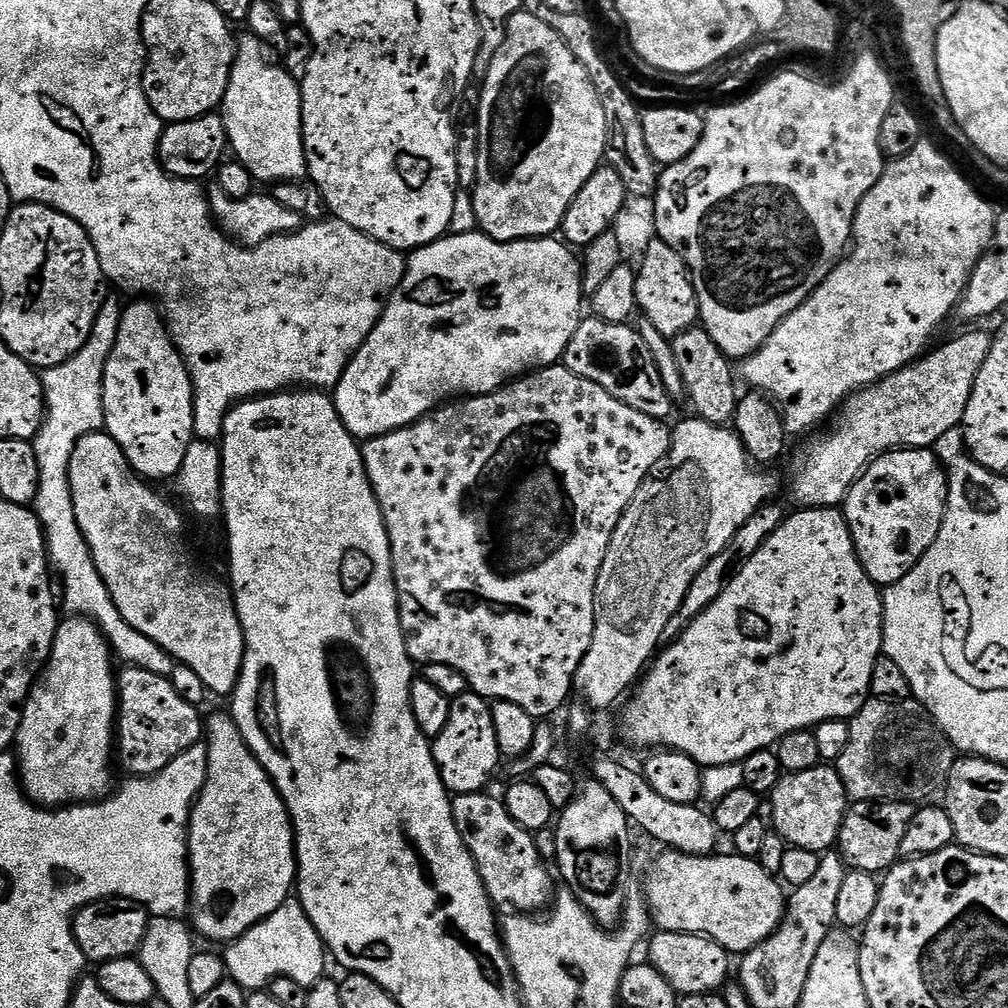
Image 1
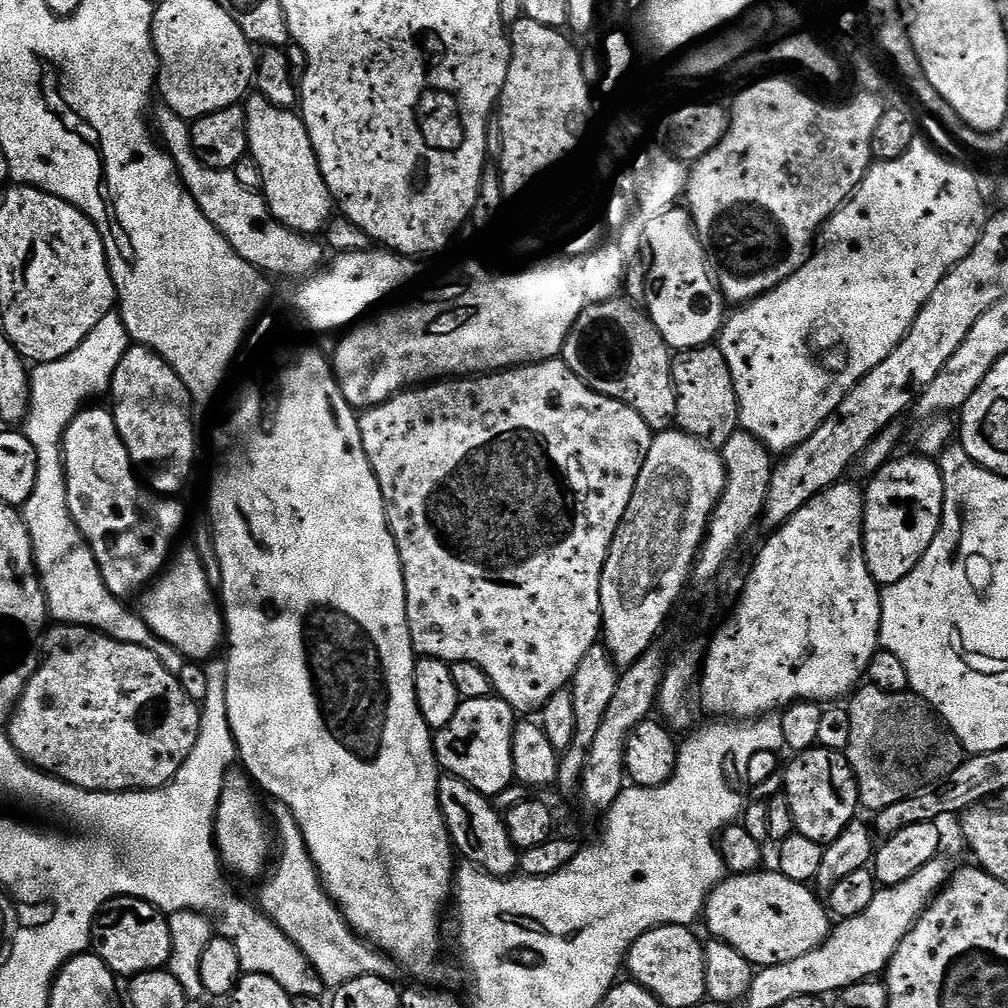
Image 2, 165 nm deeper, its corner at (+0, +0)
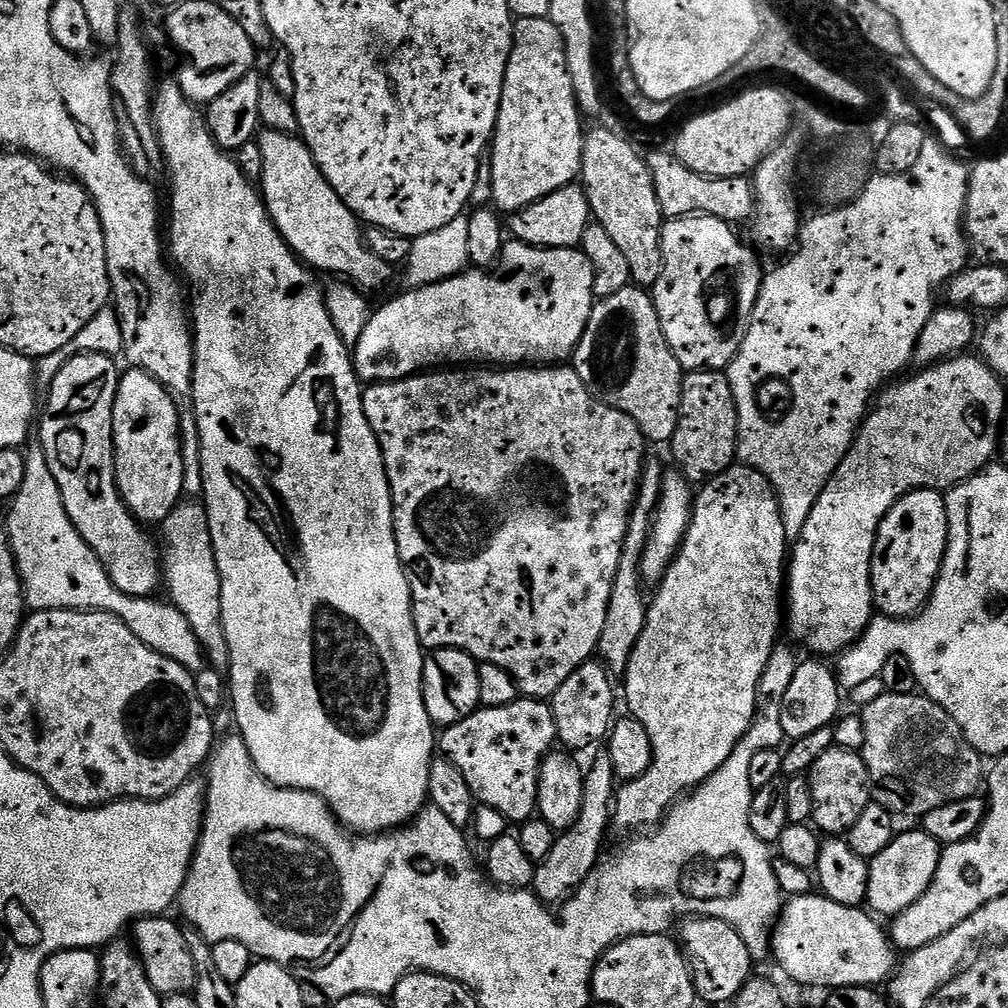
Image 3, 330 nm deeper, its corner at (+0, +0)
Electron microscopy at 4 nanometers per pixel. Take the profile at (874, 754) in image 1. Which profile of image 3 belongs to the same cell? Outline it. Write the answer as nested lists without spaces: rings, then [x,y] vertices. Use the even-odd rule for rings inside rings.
[[[881,691],[862,711],[866,742],[862,749],[864,765],[868,771],[868,782],[872,789],[872,800],[891,812],[893,817],[916,816],[922,818],[930,814],[930,810],[938,810],[938,806],[946,806],[950,802],[965,800],[968,796],[977,795],[982,784],[972,780],[972,768],[982,763],[980,753],[968,746],[958,722],[942,710],[935,702],[923,694],[894,694]]]

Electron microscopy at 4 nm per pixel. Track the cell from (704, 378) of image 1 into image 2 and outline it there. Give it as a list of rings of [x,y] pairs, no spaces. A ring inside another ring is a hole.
[[[705,346],[679,353],[672,362],[672,377],[678,398],[676,419],[679,431],[717,450],[723,449],[724,444],[730,442],[730,438],[740,428],[740,403],[734,386],[734,378],[730,378],[730,366],[726,366],[726,358],[719,347]]]

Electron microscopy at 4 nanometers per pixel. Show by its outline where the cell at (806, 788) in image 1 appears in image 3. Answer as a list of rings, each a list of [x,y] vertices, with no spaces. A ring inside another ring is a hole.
[[[835,746],[828,748],[806,773],[806,779],[810,786],[810,798],[813,799],[811,823],[817,833],[828,838],[840,838],[847,834],[854,822],[858,822],[858,814],[862,814],[872,800],[868,771],[860,752]]]

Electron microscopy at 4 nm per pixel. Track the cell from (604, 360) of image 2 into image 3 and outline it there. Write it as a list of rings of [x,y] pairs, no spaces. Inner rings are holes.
[[[629,286],[618,290],[618,294],[597,299],[576,347],[575,360],[574,370],[592,395],[634,418],[645,441],[671,441],[680,417],[684,372],[662,334],[651,291]]]

